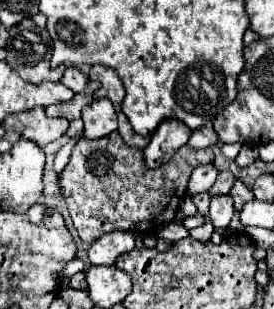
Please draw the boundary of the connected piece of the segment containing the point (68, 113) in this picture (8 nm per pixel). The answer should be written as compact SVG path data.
M89 81L89 85L85 87L83 93L75 95L71 101L67 103L55 103L55 105L49 105L45 111L49 117L63 117L67 121L73 121L73 119L81 119L81 111L83 107L87 107L89 103L93 103L93 93L99 89L99 83L95 81Z

